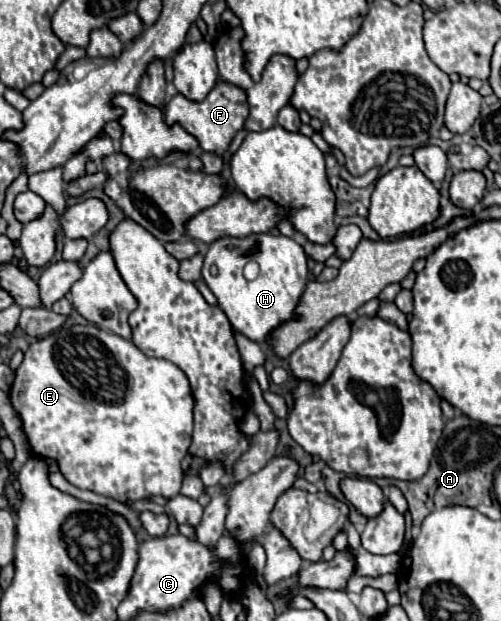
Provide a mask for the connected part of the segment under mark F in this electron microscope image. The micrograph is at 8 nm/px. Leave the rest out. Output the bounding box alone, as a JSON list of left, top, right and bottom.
[165,80,249,156]

